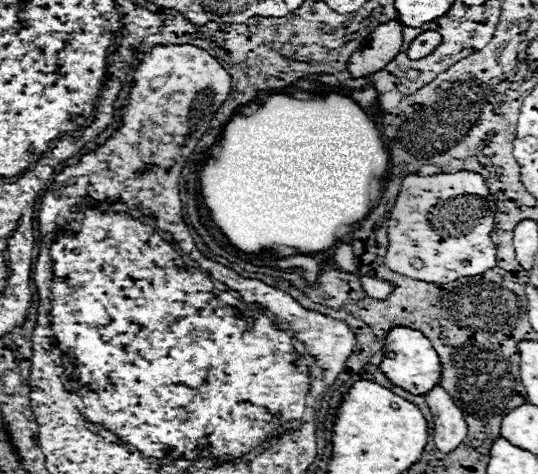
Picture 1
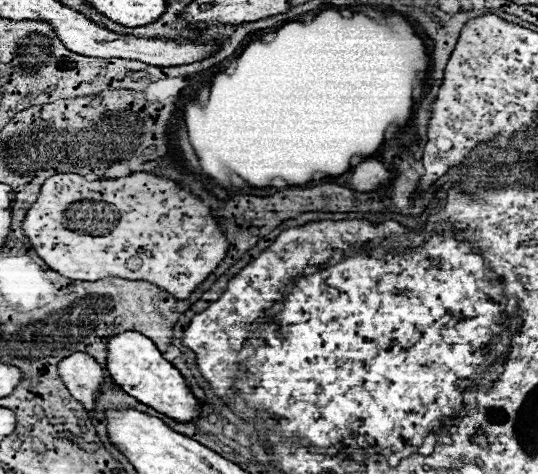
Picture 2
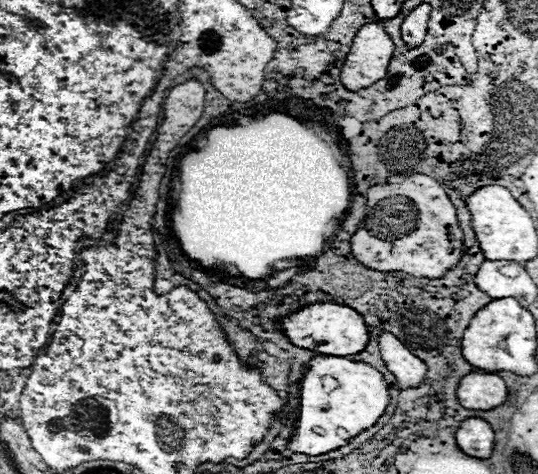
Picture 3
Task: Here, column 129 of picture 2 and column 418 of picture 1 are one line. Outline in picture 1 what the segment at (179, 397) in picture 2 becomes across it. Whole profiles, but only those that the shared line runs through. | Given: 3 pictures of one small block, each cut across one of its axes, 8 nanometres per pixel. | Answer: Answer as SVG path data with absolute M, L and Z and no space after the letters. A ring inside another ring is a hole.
M394 326L388 330L384 340L384 358L380 362L380 370L388 376L392 384L402 386L412 394L426 394L440 380L440 362L436 350L428 342L428 338L424 338L424 334L406 326Z

